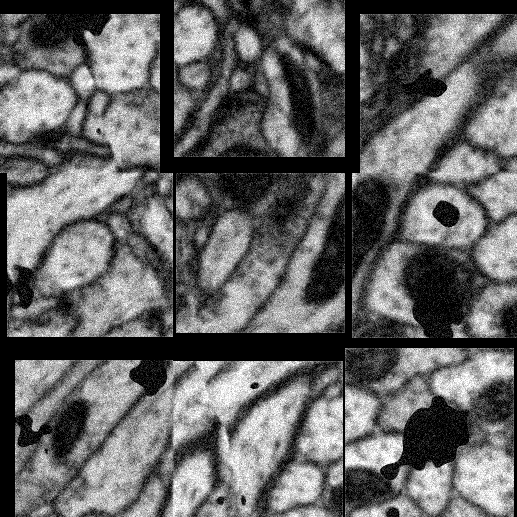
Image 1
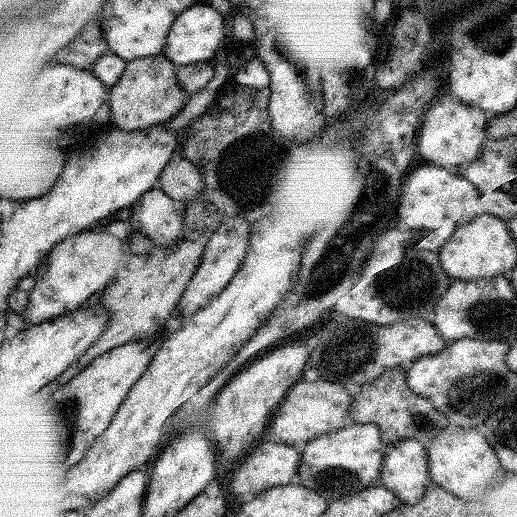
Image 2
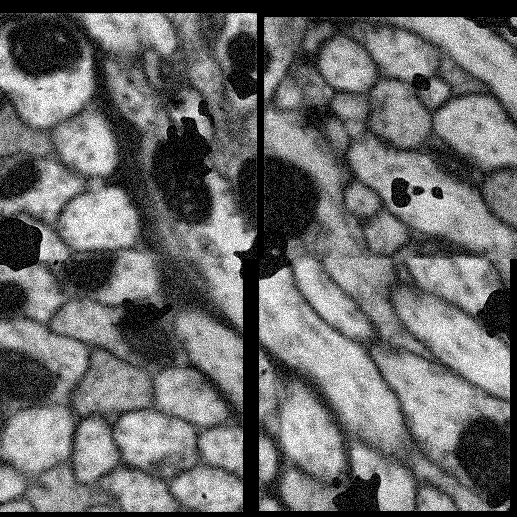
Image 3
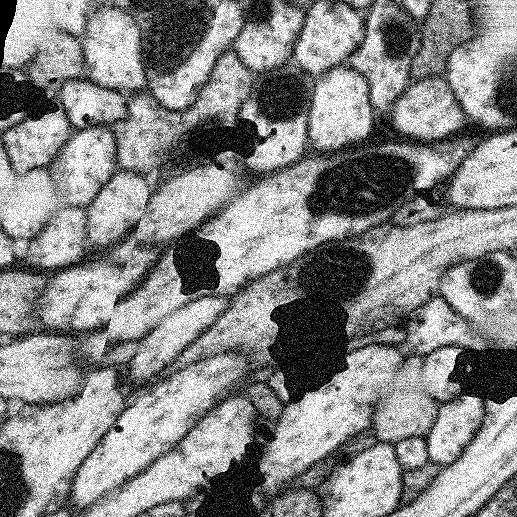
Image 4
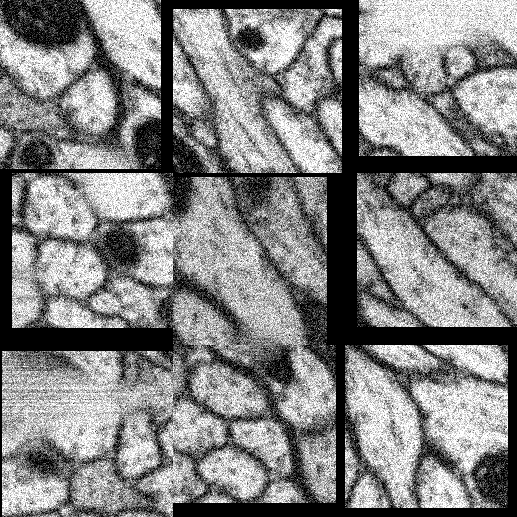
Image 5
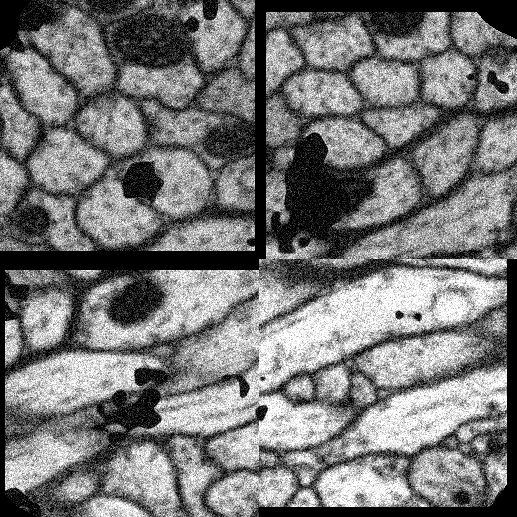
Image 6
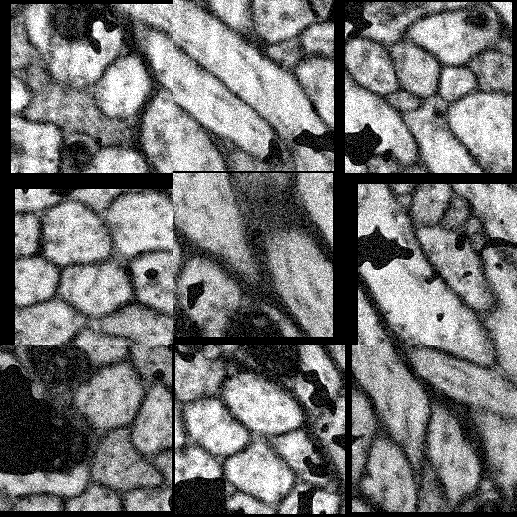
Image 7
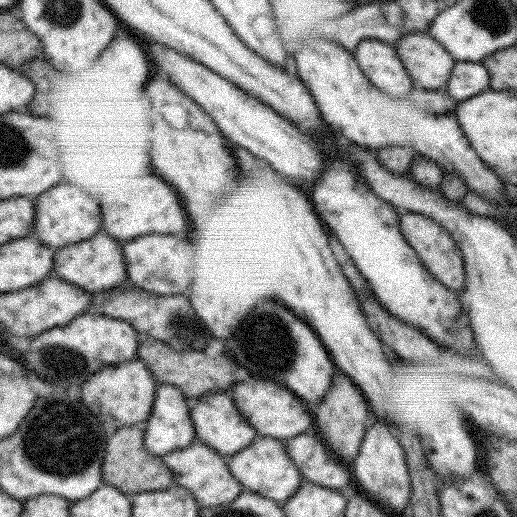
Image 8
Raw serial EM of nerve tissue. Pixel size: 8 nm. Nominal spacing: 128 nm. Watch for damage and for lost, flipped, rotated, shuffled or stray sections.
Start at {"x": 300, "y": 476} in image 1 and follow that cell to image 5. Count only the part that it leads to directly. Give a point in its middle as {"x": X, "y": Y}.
{"x": 269, "y": 439}

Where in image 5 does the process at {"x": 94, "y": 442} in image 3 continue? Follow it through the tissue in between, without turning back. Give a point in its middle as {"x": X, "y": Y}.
{"x": 140, "y": 451}

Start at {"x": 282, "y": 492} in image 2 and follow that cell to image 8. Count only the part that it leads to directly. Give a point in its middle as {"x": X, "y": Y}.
{"x": 266, "y": 468}

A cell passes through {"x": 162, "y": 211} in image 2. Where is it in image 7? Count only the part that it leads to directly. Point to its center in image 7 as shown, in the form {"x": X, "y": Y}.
{"x": 434, "y": 194}

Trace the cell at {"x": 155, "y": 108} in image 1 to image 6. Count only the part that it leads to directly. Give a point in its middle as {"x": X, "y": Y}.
{"x": 273, "y": 489}

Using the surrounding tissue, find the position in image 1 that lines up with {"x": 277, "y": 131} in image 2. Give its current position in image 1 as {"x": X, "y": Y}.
{"x": 267, "y": 136}

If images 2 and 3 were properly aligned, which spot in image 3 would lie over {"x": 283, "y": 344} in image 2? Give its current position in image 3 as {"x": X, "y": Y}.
{"x": 203, "y": 329}

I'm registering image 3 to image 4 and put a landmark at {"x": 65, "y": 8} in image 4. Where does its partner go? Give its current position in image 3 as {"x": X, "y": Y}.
{"x": 17, "y": 485}

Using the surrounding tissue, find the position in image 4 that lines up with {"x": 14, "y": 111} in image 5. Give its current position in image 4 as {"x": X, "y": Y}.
{"x": 444, "y": 41}

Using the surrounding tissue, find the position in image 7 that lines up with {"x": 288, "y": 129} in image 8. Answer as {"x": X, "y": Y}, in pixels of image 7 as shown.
{"x": 277, "y": 127}

